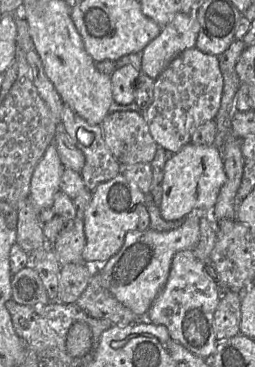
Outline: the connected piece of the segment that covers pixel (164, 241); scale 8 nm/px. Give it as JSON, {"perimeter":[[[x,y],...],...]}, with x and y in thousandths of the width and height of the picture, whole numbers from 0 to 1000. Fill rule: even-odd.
{"perimeter":[[[757,572],[694,624],[620,632],[541,624],[494,638],[475,678],[380,736],[408,782],[533,858],[573,858],[596,823],[655,768],[678,700],[714,681],[757,681],[784,643],[784,597],[827,575]]]}

